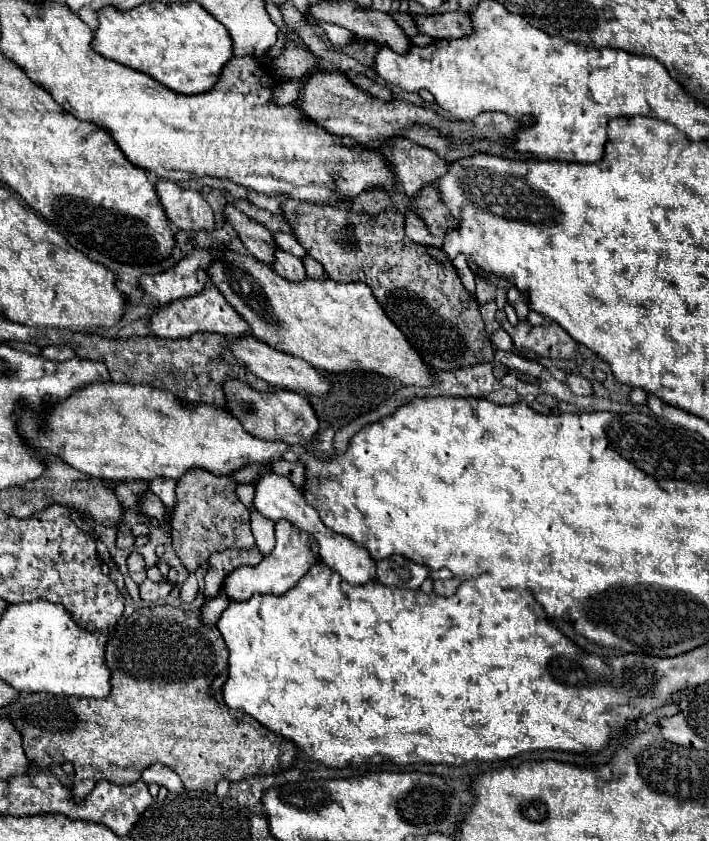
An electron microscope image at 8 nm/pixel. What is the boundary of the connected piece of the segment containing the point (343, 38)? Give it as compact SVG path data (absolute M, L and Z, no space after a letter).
M318 23L319 27L325 29L327 39L335 45L335 47L347 47L353 41L353 33L347 35L347 29L341 29L339 25L331 25L331 23Z

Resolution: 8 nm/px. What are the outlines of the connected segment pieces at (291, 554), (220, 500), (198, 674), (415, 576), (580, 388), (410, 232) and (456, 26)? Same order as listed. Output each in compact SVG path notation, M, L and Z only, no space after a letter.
M277 523L275 527L277 543L275 549L255 567L237 567L225 581L225 593L231 601L247 601L253 593L273 593L283 595L287 593L307 569L319 563L319 547L309 533L295 529L291 523Z
M203 469L185 473L177 483L177 507L171 515L171 539L177 557L193 573L201 563L225 547L253 549L255 539L249 525L251 511L237 497L237 481L233 477L215 477Z
M157 605L137 609L129 619L121 619L107 645L107 665L111 669L111 697L59 697L59 695L21 695L15 703L5 707L9 719L23 737L25 755L37 767L51 767L63 761L75 765L77 801L87 797L97 781L135 783L143 769L153 763L173 769L183 785L191 791L215 793L219 779L241 781L251 775L275 775L295 765L299 749L293 741L269 731L259 721L243 711L231 711L227 705L215 701L211 683L223 673L225 641L217 627L203 625L201 609L185 611L173 605Z
M391 555L387 559L377 561L377 579L383 585L403 587L403 589L419 589L419 585L429 577L429 569L403 557Z
M569 375L567 385L575 395L593 395L593 383L583 375Z
M413 209L405 211L405 231L407 231L407 237L411 237L419 245L433 245L433 247L441 247L443 245L443 239L433 237L429 233L423 217L417 215Z
M465 11L435 13L429 17L415 17L415 23L421 33L439 39L455 39L473 33L473 21Z

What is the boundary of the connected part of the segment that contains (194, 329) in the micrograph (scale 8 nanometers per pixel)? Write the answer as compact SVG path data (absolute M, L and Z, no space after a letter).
M207 287L203 293L193 295L193 297L183 297L177 299L173 303L169 303L167 307L159 309L153 319L151 319L151 331L157 337L163 339L187 339L193 333L219 333L225 335L227 339L235 341L245 337L247 333L251 333L251 327L247 325L247 321L227 303L227 299L223 297L223 293L217 287Z

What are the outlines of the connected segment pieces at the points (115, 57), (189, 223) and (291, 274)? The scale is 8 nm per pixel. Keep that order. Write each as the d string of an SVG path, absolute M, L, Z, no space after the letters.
M151 1L123 13L103 9L103 13L99 13L99 29L95 31L93 49L111 61L147 73L161 85L187 95L209 91L219 81L223 67L235 57L227 29L223 29L223 25L219 25L219 21L195 1Z
M159 181L155 187L165 213L175 227L185 231L215 231L213 211L197 191L183 189L173 181Z
M283 249L275 251L275 265L273 265L275 273L287 281L305 281L307 273L303 267L303 261L297 259L295 255L285 253Z

